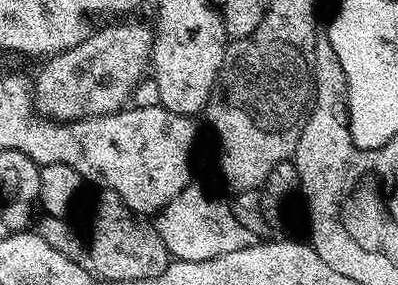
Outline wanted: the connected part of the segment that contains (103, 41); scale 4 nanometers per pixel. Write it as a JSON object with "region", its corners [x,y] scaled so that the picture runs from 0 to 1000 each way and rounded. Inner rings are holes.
{"region":[[[342,74],[291,81],[244,112],[224,112],[206,151],[133,189],[103,225],[108,235],[90,284],[85,270],[80,330],[88,386],[103,407],[148,428],[299,393],[364,274],[384,126],[387,109],[374,84],[367,91]]]}

